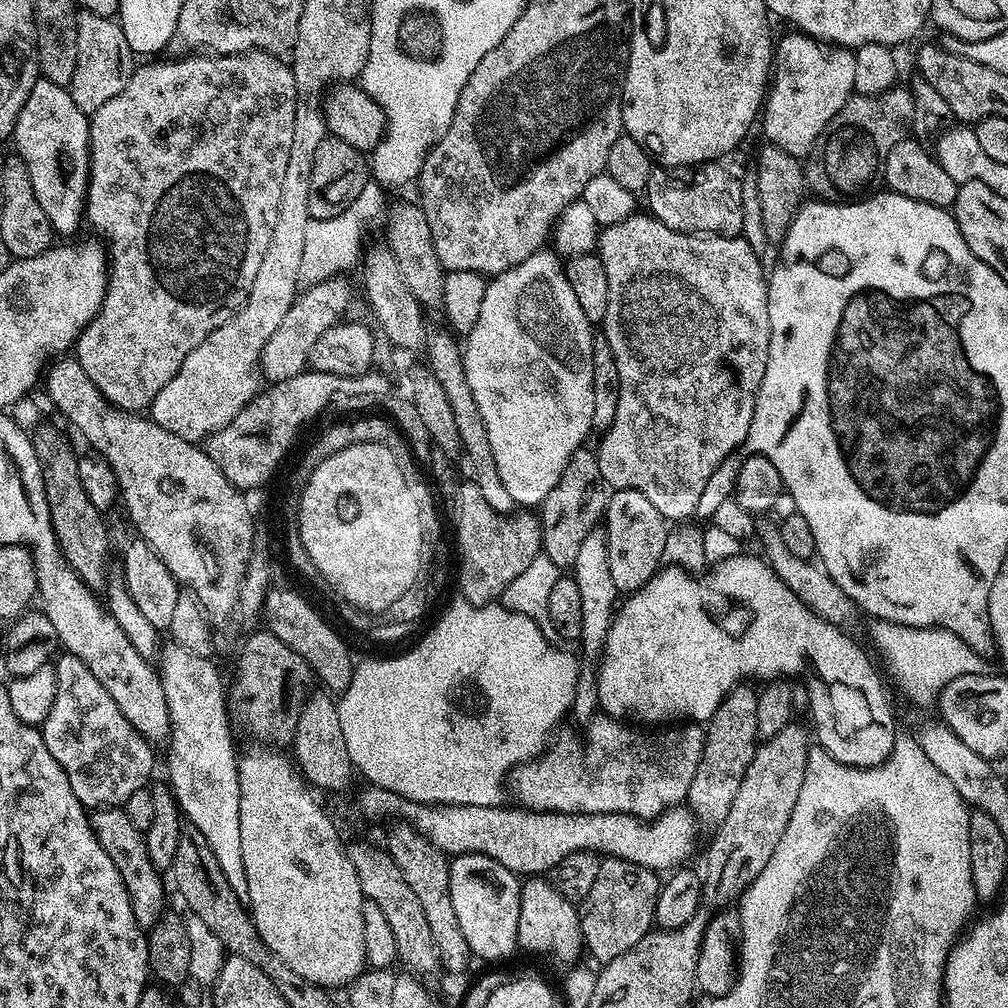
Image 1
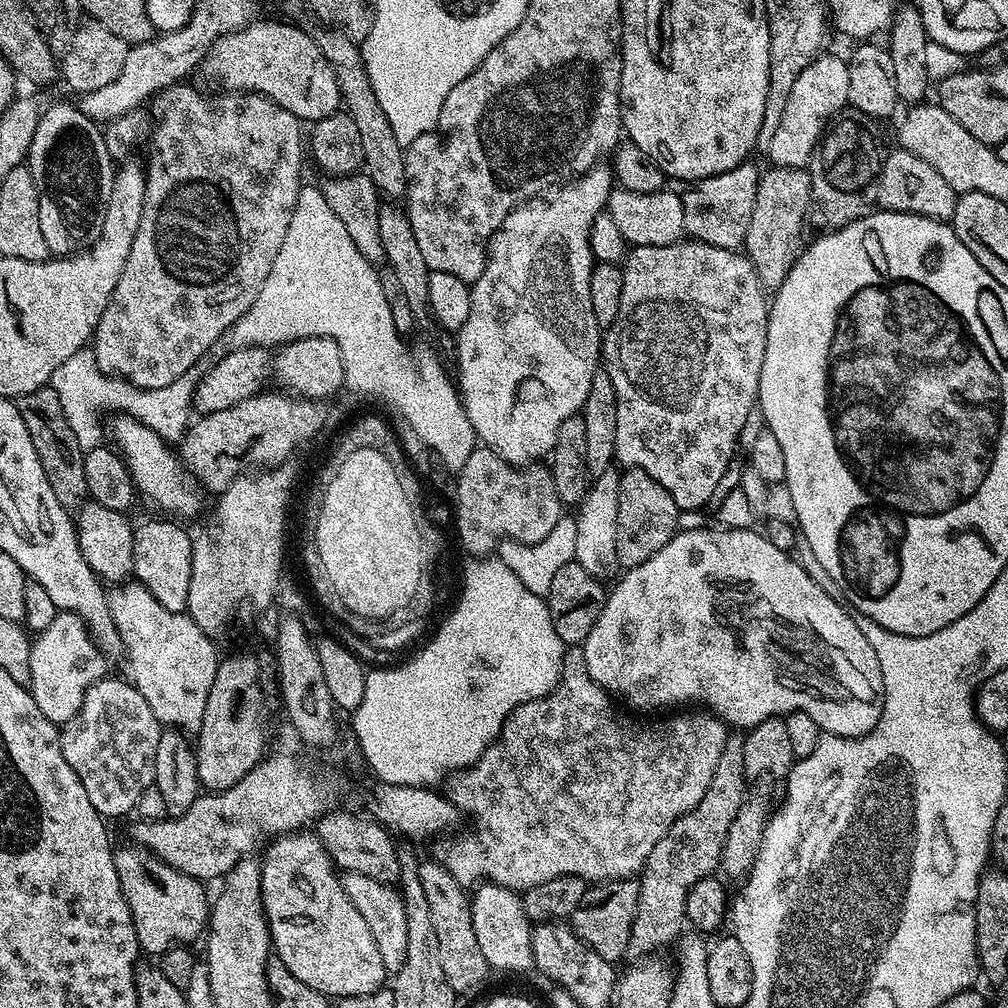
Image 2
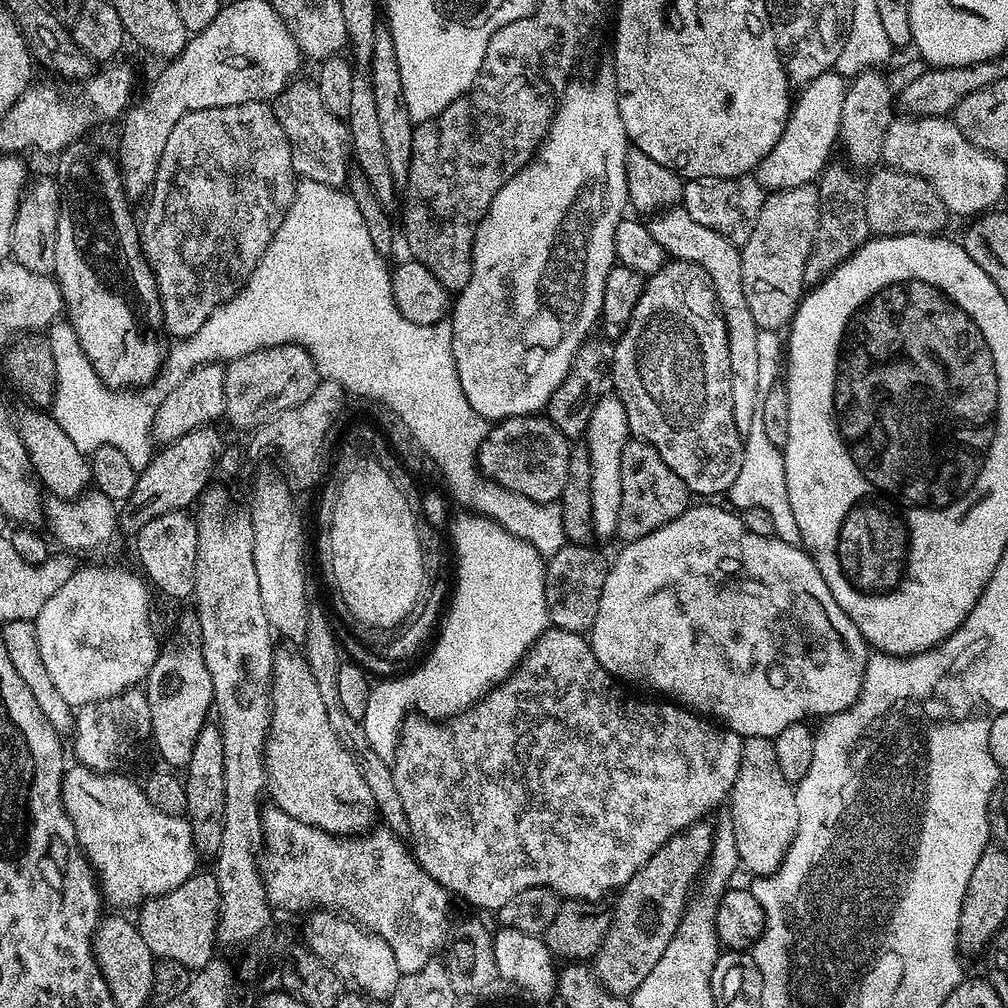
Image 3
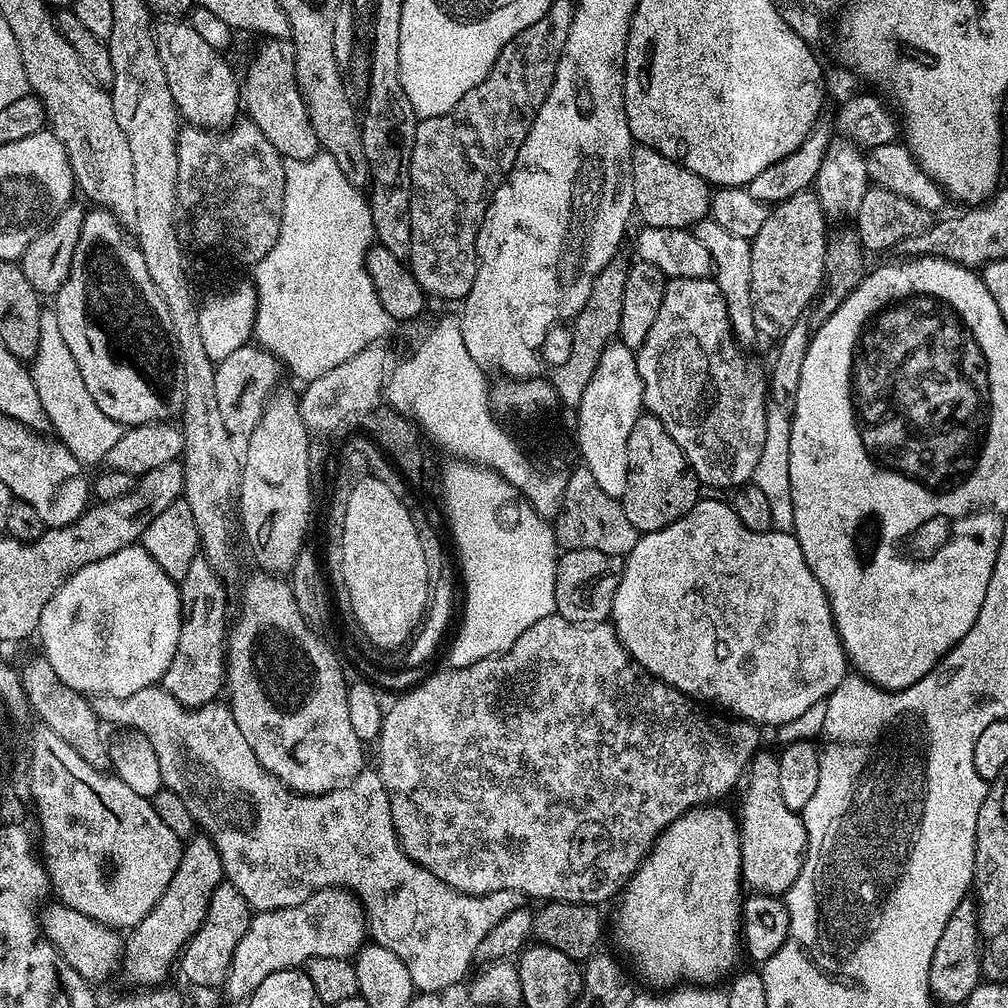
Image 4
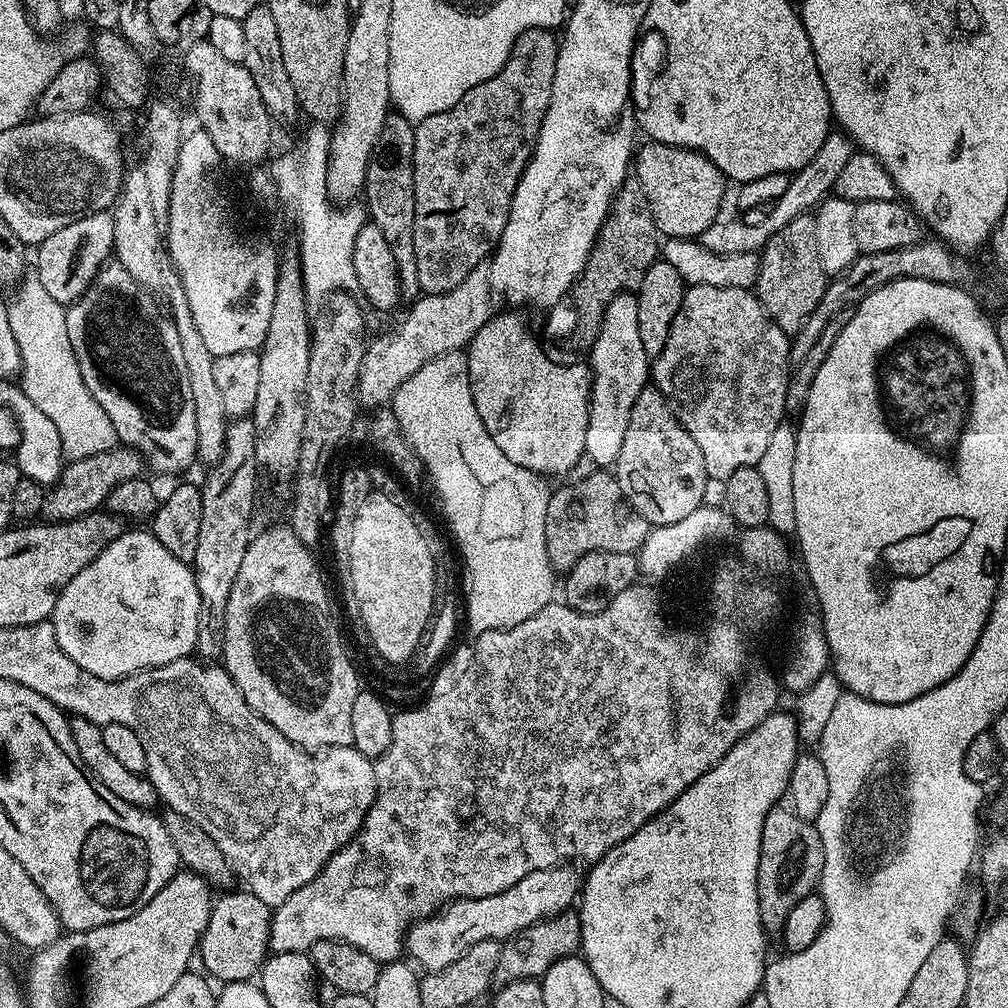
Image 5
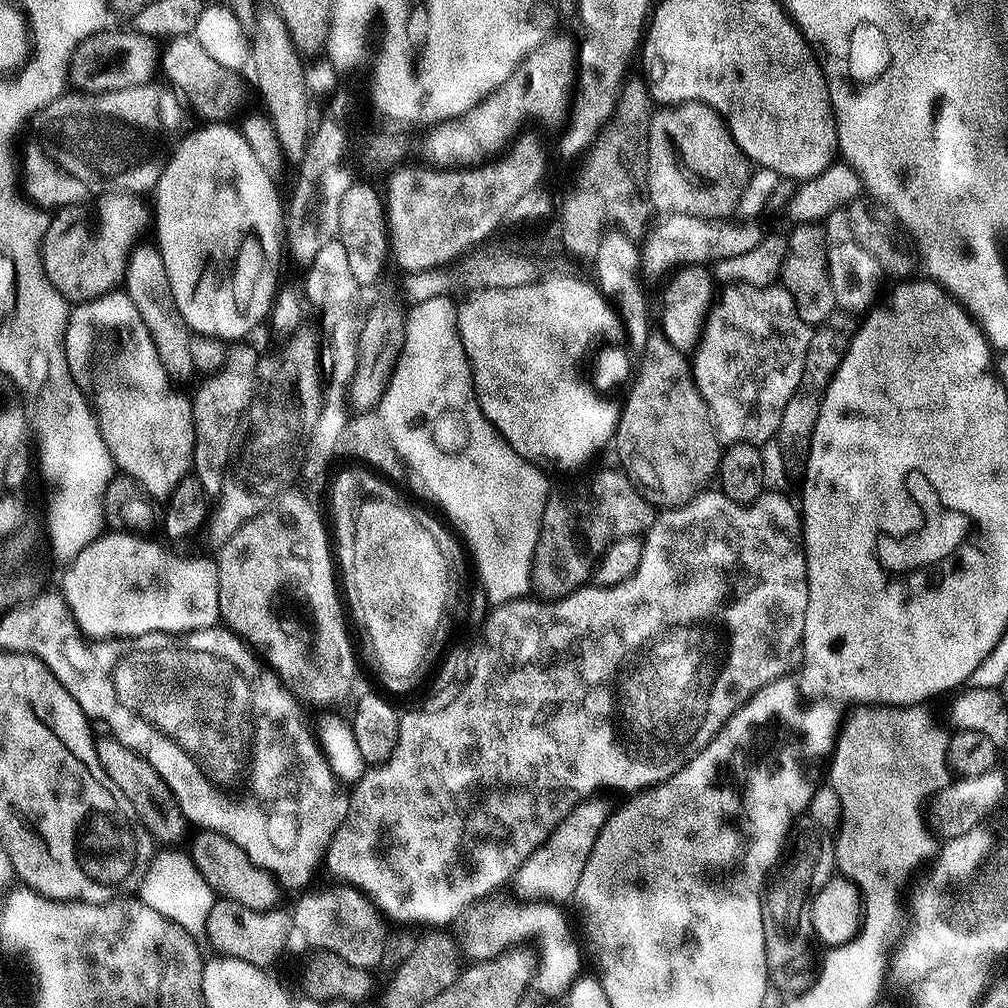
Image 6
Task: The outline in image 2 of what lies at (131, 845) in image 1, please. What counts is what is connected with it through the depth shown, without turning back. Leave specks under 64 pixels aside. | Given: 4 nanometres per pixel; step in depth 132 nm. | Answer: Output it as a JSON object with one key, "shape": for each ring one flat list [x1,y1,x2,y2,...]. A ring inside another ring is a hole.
{"shape":[[131,847,115,849,114,866,118,870,118,882,122,886,126,906,130,906,130,918,134,922,134,934,140,943,141,953,148,955,149,952,153,958,156,958,177,946,191,945,193,943,191,940,198,939,199,941,205,935,210,911,210,896,204,893,205,885,196,878,180,873,170,865,164,864,147,848]]}

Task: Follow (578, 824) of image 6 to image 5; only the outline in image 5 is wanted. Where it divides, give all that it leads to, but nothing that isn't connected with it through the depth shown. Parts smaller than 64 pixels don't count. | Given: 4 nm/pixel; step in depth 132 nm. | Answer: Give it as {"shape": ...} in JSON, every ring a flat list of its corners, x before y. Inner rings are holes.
{"shape":[[557,866,538,870,496,896,445,903,435,914,419,919,409,927,404,937,407,959,421,969,424,967,425,973,440,972,450,966,450,962,458,962,458,958,462,958,462,954,478,942,503,942,539,920,569,911,582,888,581,874,579,876,572,868,575,867]]}

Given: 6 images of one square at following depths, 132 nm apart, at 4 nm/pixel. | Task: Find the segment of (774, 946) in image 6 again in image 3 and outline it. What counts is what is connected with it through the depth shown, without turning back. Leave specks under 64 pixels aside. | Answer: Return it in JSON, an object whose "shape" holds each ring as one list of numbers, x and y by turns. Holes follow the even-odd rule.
{"shape":[[750,736,741,743,740,749,742,750,742,762,738,770,738,778,734,778,734,786,730,793,730,804,732,800,732,832,730,838,737,843,738,858,741,865,746,869,749,868,753,873,753,877,759,878,762,876,771,876,776,873,780,868,780,863,784,861,785,854,788,853,788,847,794,842,796,831,798,830,798,806,796,805,796,794,793,785,789,783,786,778,782,776,782,771,779,770,778,757,775,753,775,746,773,741,766,736]]}

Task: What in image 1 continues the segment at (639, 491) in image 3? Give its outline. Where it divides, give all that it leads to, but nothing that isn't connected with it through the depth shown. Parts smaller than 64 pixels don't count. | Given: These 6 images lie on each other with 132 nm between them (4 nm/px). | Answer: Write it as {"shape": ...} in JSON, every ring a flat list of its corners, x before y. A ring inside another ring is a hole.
{"shape":[[617,488,607,497,602,527,606,534,606,550,610,554,610,575,617,593,637,592,662,568,661,558,670,529,669,521,638,490]]}

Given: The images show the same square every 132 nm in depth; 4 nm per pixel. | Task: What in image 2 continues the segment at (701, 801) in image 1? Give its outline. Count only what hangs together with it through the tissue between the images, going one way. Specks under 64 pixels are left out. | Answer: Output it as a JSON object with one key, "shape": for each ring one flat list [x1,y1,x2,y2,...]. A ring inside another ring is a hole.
{"shape":[[729,735,718,757,718,766,714,766,714,778,710,778,710,786,706,786,706,794,702,794,702,802,698,802,694,810,679,816,674,826,670,826,670,830,658,838,658,846,650,850,650,858,646,858,638,876,638,914,630,930,629,957,648,958,664,950,660,948,667,944,675,945,680,940,688,918,686,898,694,885,721,867,728,831,749,795,750,781,745,766,744,736]]}

